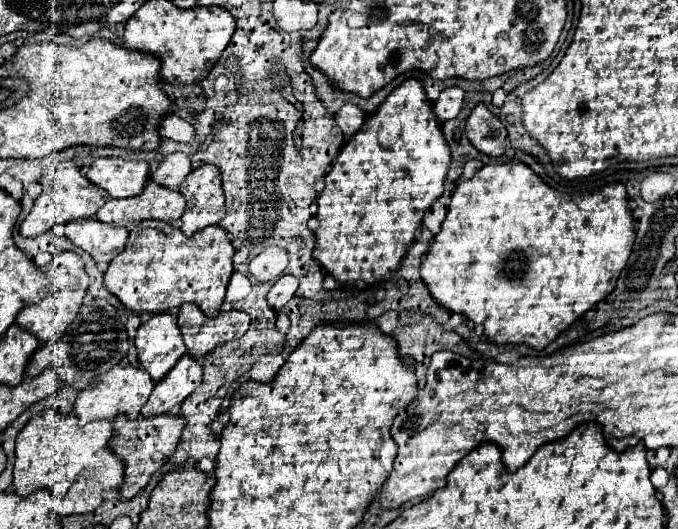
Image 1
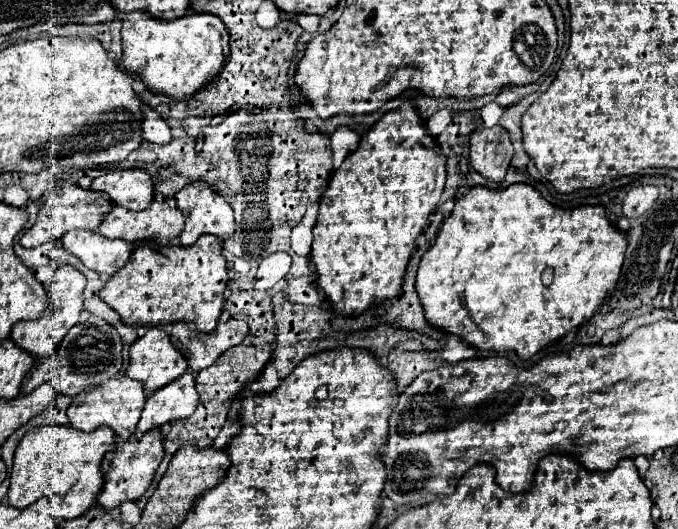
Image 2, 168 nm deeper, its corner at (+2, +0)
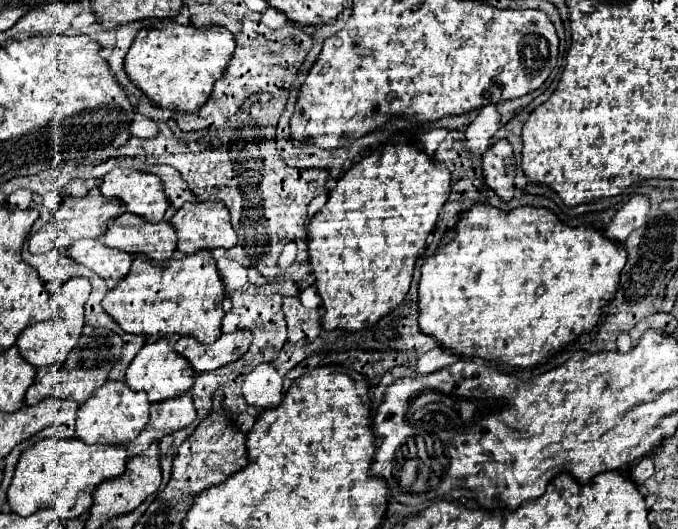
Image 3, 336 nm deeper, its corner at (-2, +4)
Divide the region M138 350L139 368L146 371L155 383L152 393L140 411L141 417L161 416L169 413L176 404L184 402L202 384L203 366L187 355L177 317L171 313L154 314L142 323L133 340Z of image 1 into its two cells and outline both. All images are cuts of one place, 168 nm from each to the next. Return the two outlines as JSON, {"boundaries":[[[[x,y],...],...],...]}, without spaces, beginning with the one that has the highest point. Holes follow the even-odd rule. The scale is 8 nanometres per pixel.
{"boundaries":[[[[171,313],[154,314],[142,323],[133,340],[138,350],[139,368],[146,371],[154,383],[160,382],[187,355],[177,317]]],[[[182,356],[168,375],[155,383],[148,401],[140,411],[141,417],[167,414],[176,404],[184,402],[202,384],[202,368],[201,363],[191,356]]]]}

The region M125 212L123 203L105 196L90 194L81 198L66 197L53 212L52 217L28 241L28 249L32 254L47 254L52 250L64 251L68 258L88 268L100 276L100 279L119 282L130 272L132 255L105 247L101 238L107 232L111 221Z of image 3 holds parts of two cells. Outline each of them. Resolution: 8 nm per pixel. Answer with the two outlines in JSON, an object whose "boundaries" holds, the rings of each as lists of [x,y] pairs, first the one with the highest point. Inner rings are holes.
{"boundaries":[[[[90,194],[81,198],[66,197],[53,212],[52,217],[28,241],[28,249],[32,254],[47,254],[52,250],[64,251],[70,245],[81,239],[99,239],[107,232],[111,221],[125,212],[123,203],[105,196]]],[[[101,238],[76,240],[64,250],[68,258],[88,268],[100,279],[119,282],[130,272],[132,255],[105,247]]]]}

